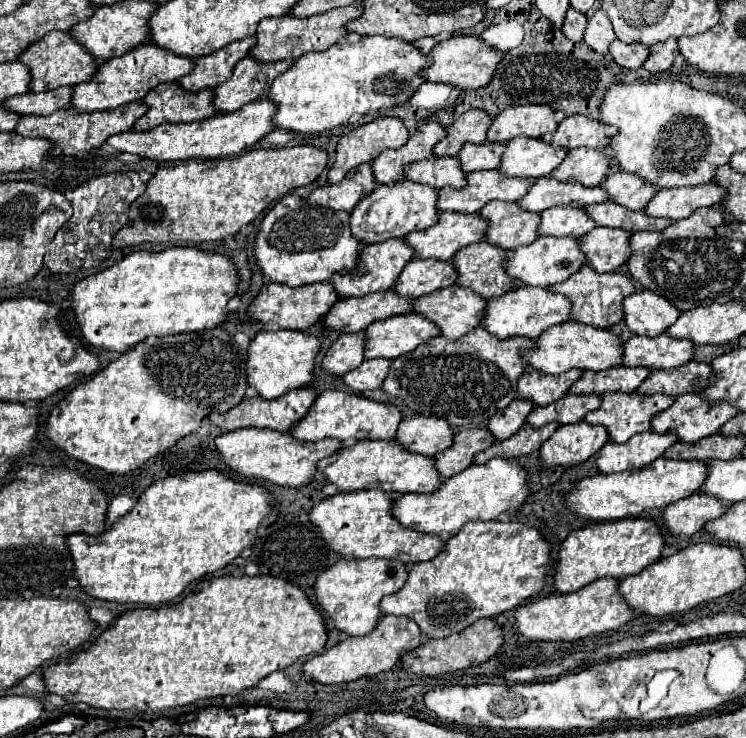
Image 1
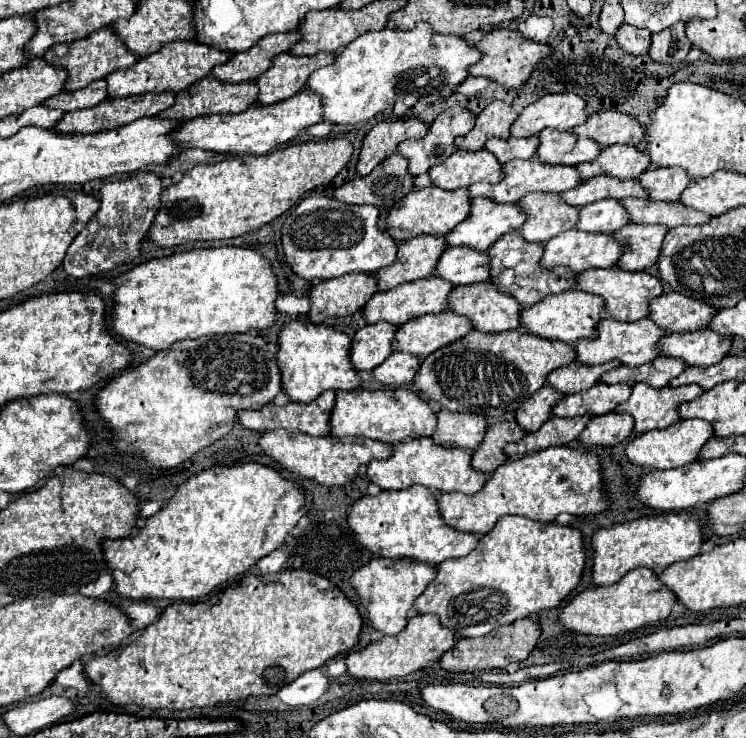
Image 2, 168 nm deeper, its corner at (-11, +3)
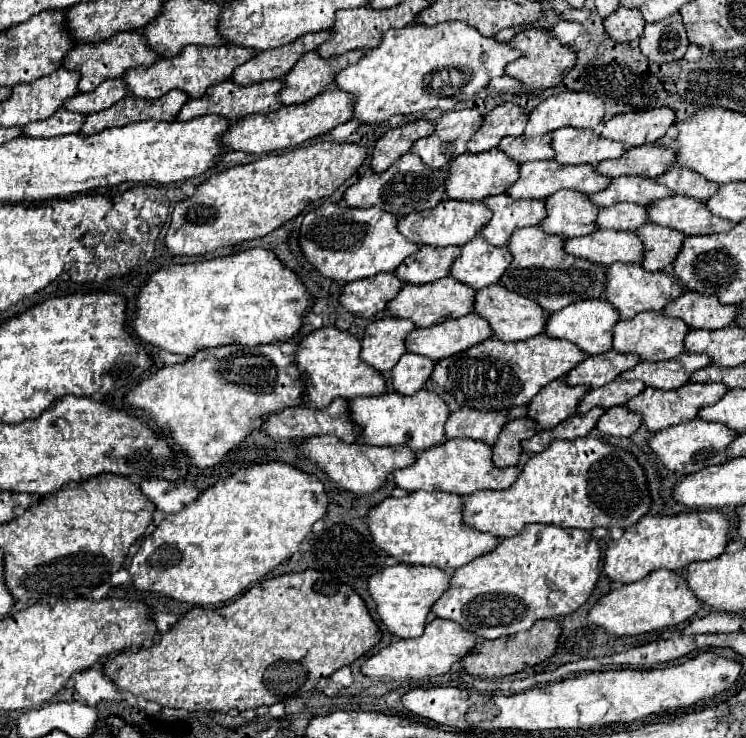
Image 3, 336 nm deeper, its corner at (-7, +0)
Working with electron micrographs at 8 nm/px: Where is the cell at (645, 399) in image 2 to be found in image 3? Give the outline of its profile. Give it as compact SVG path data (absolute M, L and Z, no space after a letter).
M687 383L679 389L673 391L663 391L663 389L653 389L647 387L639 397L633 397L627 407L631 411L637 411L643 415L643 425L655 433L661 429L667 429L671 425L679 425L685 421L691 421L697 417L699 409L707 407L707 405L715 405L723 395L727 393L727 387L723 383Z

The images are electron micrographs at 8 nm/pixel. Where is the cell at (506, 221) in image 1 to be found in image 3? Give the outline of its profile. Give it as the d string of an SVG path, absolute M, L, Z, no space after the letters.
M557 191L547 199L547 217L543 221L545 233L583 237L597 231L597 215L601 207L593 205L587 195L579 191Z

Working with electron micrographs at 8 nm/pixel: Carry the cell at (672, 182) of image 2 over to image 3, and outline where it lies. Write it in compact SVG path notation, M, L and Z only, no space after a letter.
M671 167L667 173L657 177L659 183L667 185L671 191L687 197L699 197L701 201L707 201L707 197L713 197L717 193L719 185L711 183L709 179L701 177L697 171L687 167Z

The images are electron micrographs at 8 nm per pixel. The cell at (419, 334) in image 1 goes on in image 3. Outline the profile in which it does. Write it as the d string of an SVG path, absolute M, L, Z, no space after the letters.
M471 313L461 319L451 319L433 327L411 331L407 337L407 347L411 353L441 361L445 357L467 351L469 347L483 343L491 337L493 331L487 321Z

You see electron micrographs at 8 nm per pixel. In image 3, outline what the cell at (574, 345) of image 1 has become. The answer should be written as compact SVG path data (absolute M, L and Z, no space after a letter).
M645 311L635 315L629 321L619 321L613 329L613 349L619 353L635 353L641 361L669 361L679 357L685 351L685 335L689 327L677 319L667 317L663 311Z

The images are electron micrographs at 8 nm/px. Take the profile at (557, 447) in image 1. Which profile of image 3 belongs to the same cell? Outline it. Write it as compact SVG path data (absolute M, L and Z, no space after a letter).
M611 407L599 419L597 429L611 437L631 437L641 427L641 415L623 407Z

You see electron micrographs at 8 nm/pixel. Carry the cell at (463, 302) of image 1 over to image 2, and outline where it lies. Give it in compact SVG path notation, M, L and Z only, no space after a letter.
M489 280L467 286L455 286L447 296L447 306L451 312L467 316L473 328L479 332L503 332L519 326L519 302L515 302L515 298L511 298L509 294L495 290L495 286Z

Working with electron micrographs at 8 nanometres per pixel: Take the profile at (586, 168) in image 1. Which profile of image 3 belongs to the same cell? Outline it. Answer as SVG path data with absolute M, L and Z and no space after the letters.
M641 145L629 149L619 159L607 159L597 165L597 171L607 177L623 175L641 175L641 177L659 177L675 163L675 151L657 145Z

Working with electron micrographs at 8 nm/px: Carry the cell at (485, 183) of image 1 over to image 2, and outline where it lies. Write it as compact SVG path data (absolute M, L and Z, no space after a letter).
M535 158L531 160L513 160L503 164L503 180L497 184L473 184L469 188L471 198L475 196L485 196L491 198L493 202L507 204L507 202L517 202L529 192L549 192L549 194L561 194L565 190L571 190L571 186L579 184L579 172L571 166L547 166Z

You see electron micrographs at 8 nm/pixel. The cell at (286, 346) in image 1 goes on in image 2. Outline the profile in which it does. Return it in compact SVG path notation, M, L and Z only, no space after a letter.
M289 322L279 332L277 366L281 370L283 392L289 394L293 402L311 402L325 390L353 390L359 388L361 380L349 362L351 340L347 334L325 326L309 322Z

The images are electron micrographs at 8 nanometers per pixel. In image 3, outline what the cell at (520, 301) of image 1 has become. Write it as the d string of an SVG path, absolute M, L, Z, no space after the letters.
M585 299L561 309L559 313L551 313L547 321L547 333L557 339L567 339L575 343L581 351L589 355L601 355L613 347L613 327L621 319L619 311L605 299Z

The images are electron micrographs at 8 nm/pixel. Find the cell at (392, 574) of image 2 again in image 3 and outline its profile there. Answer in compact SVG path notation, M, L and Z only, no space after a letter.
M401 563L395 567L385 567L381 573L373 575L369 579L369 593L377 603L377 613L387 629L399 639L409 639L423 635L427 615L431 613L435 601L449 589L449 581L451 575L443 569Z

